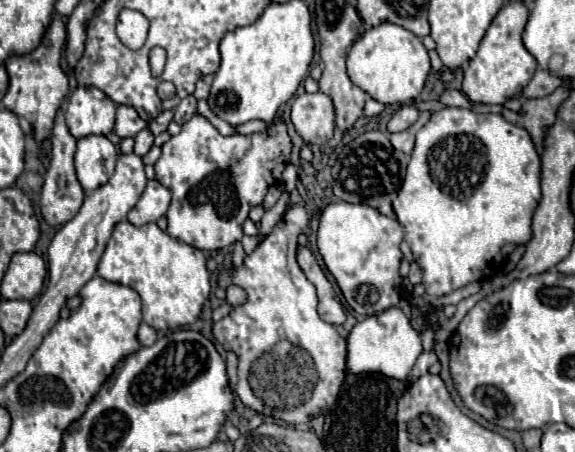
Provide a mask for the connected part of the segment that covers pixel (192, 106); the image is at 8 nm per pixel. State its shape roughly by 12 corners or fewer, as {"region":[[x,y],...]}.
{"region":[[186,96],[174,110],[174,122],[184,124],[196,114],[196,98]]}

